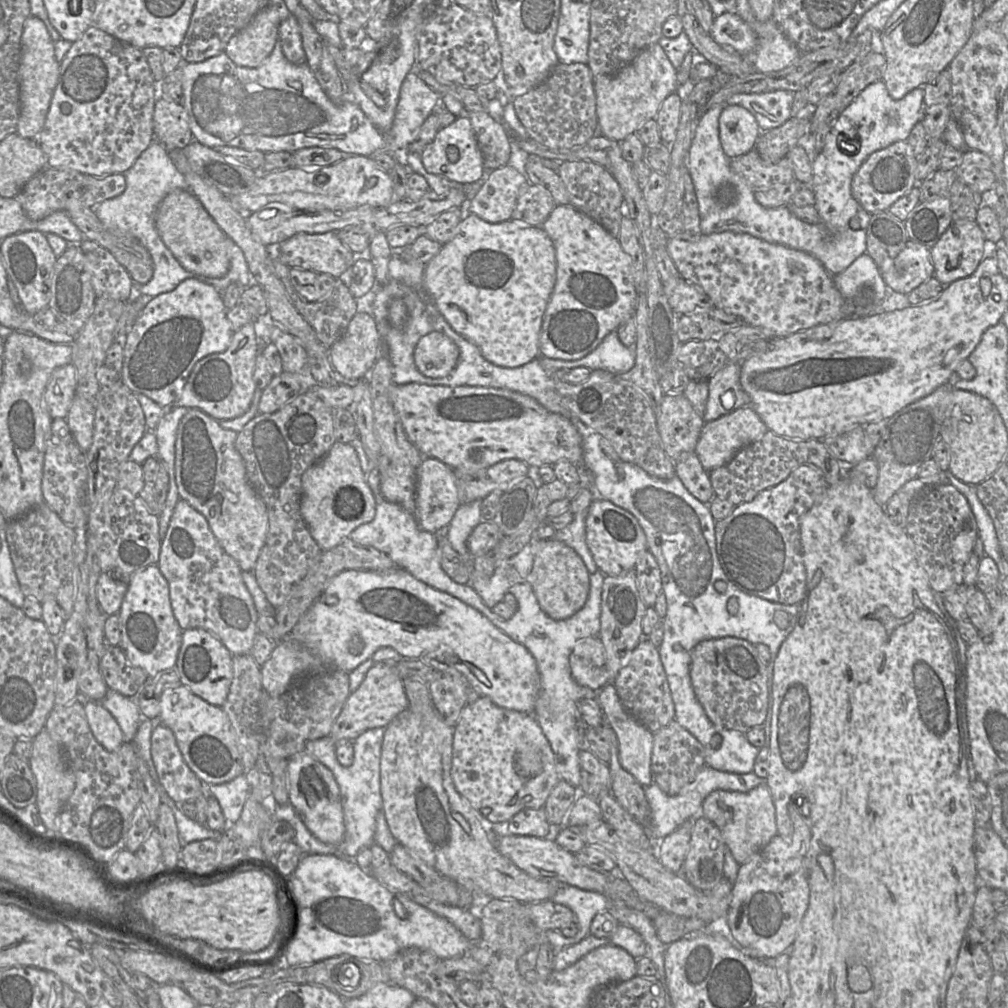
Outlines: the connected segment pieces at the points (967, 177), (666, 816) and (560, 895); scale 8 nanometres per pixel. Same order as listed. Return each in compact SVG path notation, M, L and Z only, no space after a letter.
M968 149L963 153L962 163L955 169L955 175L979 194L991 189L997 181L991 160L978 150Z
M704 765L697 773L694 781L684 786L677 795L669 796L665 794L657 784L652 782L645 788L651 811L650 822L646 827L648 835L653 842L659 843L684 823L691 822L700 814L704 799L715 790L748 792L762 783L765 783L765 780L758 777L753 771L749 773L732 773L716 770L708 765Z
M573 886L560 887L551 901L570 908L575 914L579 927L574 936L575 942L590 934L590 925L594 917L608 909L608 899L604 895Z

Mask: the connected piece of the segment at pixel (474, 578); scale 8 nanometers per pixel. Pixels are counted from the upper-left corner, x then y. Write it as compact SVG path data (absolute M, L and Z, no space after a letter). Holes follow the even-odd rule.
M481 500L462 504L448 524L447 541L452 548L469 563L469 585L476 591L487 607L492 609L497 603L503 602L506 593L512 593L517 599L518 608L510 619L492 621L497 628L514 641L524 645L536 660L540 674L540 692L534 705L533 716L547 738L555 757L555 767L560 779L578 788L581 782L579 752L582 749L582 733L584 725L579 722L578 702L582 699L597 698L597 692L579 685L571 674L569 656L576 643L586 637L596 637L600 631L601 602L603 583L599 575L594 575L598 568L586 543L586 517L588 509L574 514L574 520L553 537L574 549L582 558L590 575L590 591L584 606L573 616L565 620L554 620L540 608L532 585L527 581L531 573L539 539L533 539L517 555L496 563L494 573L485 578L474 572L473 559L467 540L473 529L480 522ZM509 568L515 568L524 578L523 583L510 584L506 577Z

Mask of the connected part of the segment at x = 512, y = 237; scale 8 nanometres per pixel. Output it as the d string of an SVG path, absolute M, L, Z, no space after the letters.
M466 213L457 233L425 264L423 284L450 326L474 343L489 362L505 368L523 366L540 356L543 315L556 281L556 255L552 240L542 227L521 221L487 222Z

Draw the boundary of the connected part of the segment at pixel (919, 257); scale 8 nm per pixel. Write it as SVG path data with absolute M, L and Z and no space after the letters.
M910 240L881 274L888 288L908 295L934 277L931 249Z

